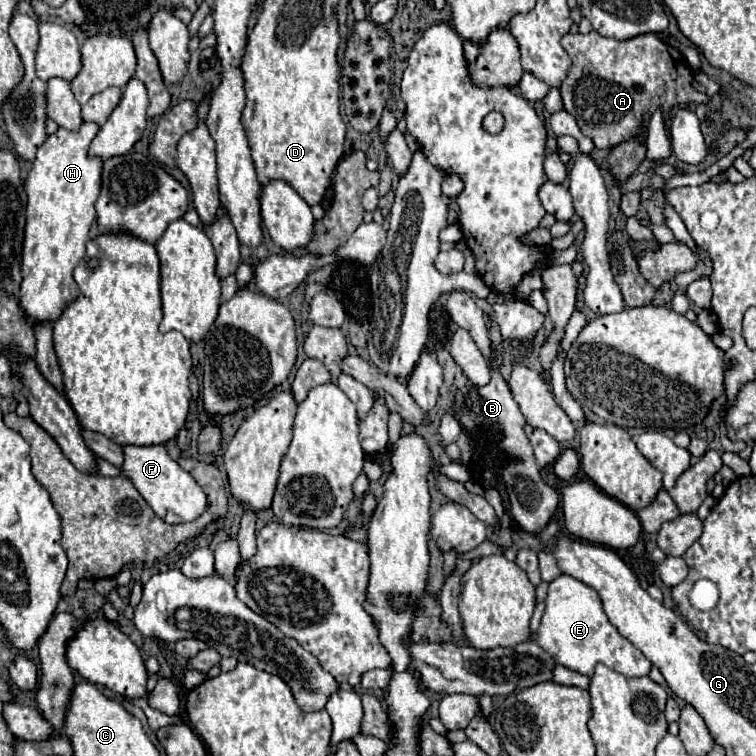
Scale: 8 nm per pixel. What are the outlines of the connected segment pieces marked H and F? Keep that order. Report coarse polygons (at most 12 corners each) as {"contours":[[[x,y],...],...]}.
{"contours":[[[57,129],[25,181],[29,323],[77,297],[103,159]],[[123,445],[121,475],[165,523],[205,511],[165,445]]]}

